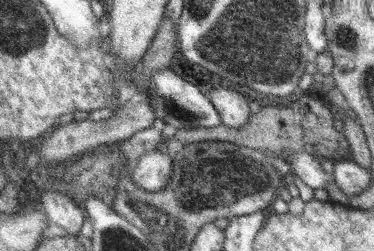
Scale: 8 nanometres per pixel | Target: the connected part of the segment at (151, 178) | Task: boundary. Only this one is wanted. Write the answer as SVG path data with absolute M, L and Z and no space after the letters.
M148 150L138 158L136 166L130 172L130 178L136 188L146 192L158 192L164 190L166 184L170 182L172 166L174 160L170 160L170 156L158 150Z

